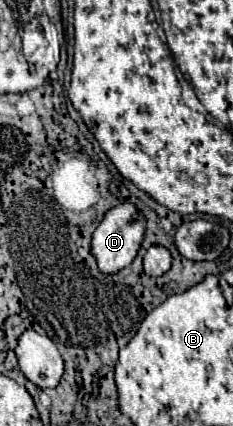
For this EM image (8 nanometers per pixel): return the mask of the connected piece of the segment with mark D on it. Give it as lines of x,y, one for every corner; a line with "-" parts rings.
124,201
112,207
92,235
92,249
102,273
116,273
118,269
124,269
126,265
130,265
130,261
136,257
140,249
144,233
146,233
146,217
142,215
142,211
138,211
134,203

